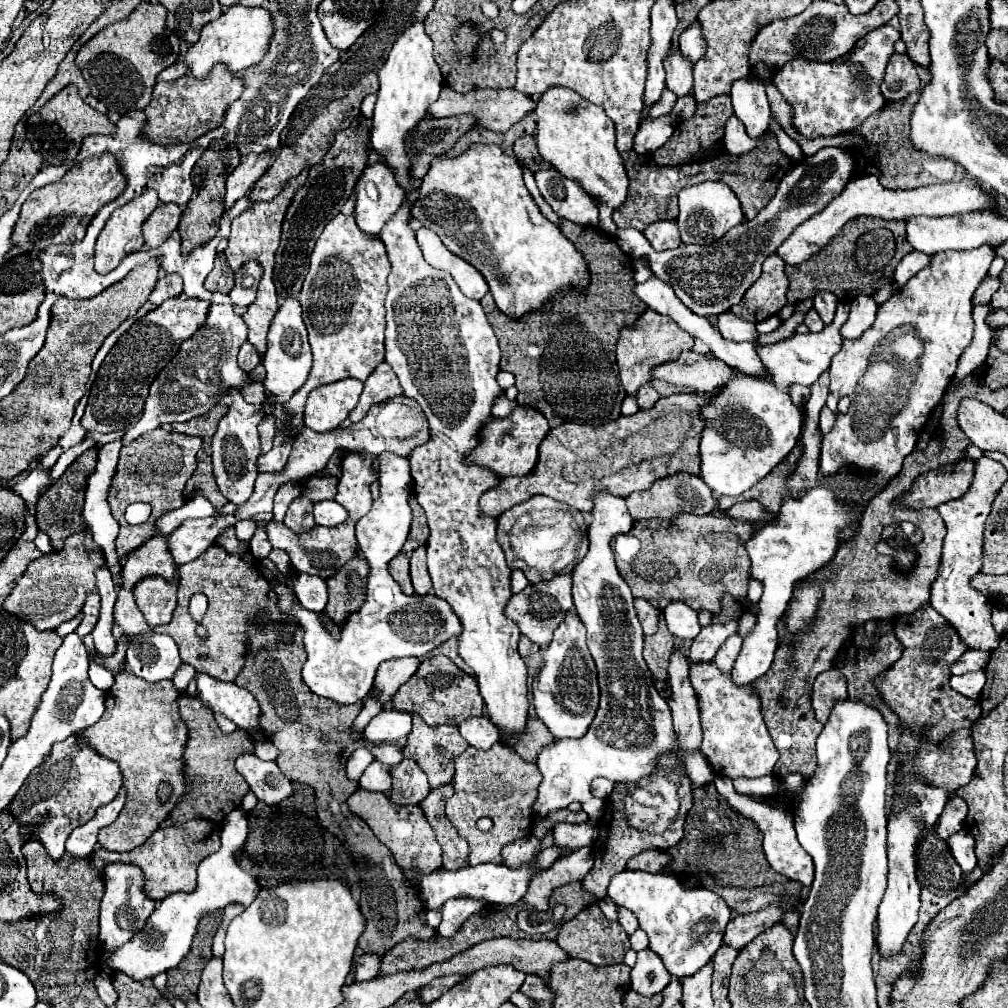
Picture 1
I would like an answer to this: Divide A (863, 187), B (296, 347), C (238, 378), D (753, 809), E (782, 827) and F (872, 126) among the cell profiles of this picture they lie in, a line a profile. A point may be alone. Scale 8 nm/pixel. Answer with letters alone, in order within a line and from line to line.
A
B
C
D E
F

